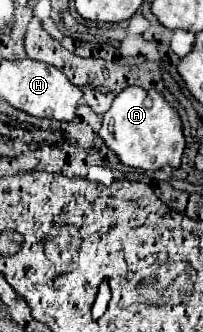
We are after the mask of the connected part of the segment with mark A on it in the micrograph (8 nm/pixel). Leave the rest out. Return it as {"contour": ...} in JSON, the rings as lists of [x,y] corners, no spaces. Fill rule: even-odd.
{"contour":[[[126,87],[114,97],[110,109],[102,115],[100,137],[110,151],[116,153],[120,163],[138,167],[144,171],[156,171],[162,167],[178,169],[184,155],[184,135],[178,113],[158,91],[146,91],[142,87]]]}

